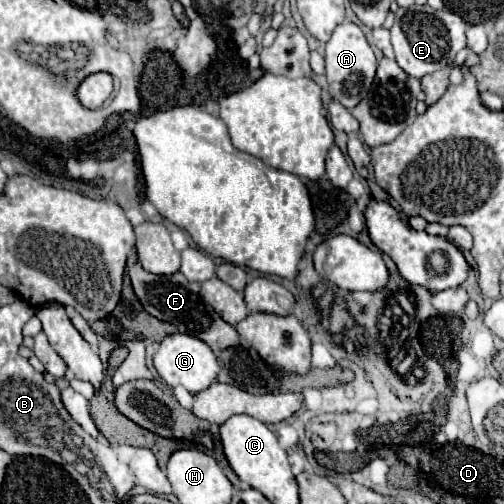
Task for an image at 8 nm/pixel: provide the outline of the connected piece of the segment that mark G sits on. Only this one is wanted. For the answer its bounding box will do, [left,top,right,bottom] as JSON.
[154,334,218,392]

